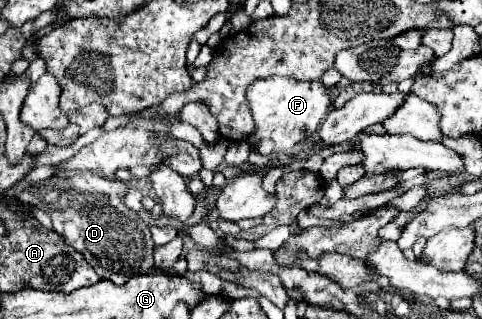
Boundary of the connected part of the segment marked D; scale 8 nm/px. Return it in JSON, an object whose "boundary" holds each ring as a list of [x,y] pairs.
{"boundary":[[[61,172],[61,174],[69,174],[69,176],[61,180],[55,174],[47,180],[35,182],[31,188],[21,192],[17,198],[23,204],[33,204],[33,206],[41,208],[43,212],[47,212],[53,220],[53,230],[57,234],[61,234],[63,240],[69,246],[73,246],[77,252],[81,252],[85,256],[85,260],[99,274],[99,278],[111,280],[115,284],[123,284],[137,274],[149,272],[153,268],[153,248],[155,248],[155,244],[151,240],[149,226],[137,216],[137,212],[133,212],[131,208],[127,208],[123,204],[123,198],[129,192],[129,186],[125,182],[107,180],[103,176],[95,176],[95,174],[89,174],[89,172]]]}

